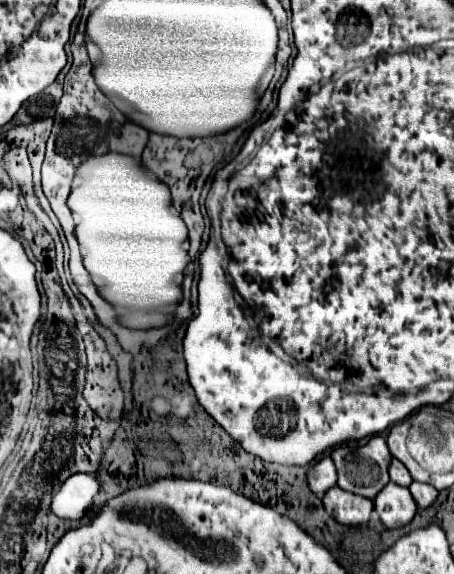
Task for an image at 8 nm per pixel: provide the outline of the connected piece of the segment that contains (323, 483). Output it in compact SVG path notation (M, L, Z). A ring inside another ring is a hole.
M323 457L319 463L315 463L309 469L307 481L309 481L309 487L311 487L311 491L315 495L323 495L331 487L335 487L337 485L337 469L335 469L333 459L331 457Z

